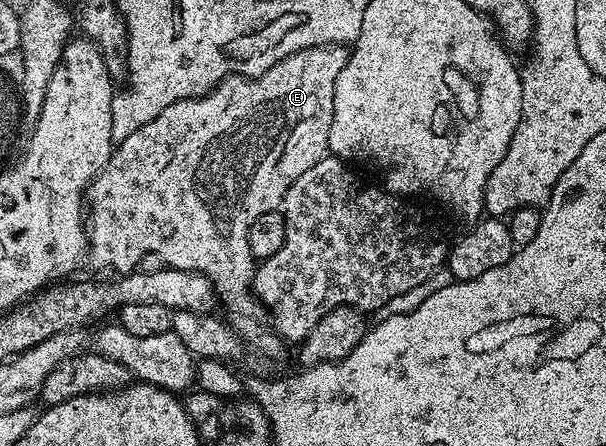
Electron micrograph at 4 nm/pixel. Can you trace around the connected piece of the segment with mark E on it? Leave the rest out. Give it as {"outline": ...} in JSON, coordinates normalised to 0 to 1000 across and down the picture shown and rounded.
{"outline":[[[530,103],[526,108],[507,108],[505,112],[492,112],[485,121],[479,121],[472,130],[465,130],[465,139],[459,139],[452,148],[446,148],[446,157],[439,157],[431,170],[393,170],[388,166],[378,166],[371,170],[368,184],[360,191],[358,197],[348,197],[338,215],[315,215],[305,224],[295,224],[287,229],[287,238],[274,238],[274,247],[267,247],[267,256],[261,256],[261,265],[254,265],[248,274],[241,274],[241,283],[234,283],[228,291],[221,291],[221,300],[215,300],[215,309],[196,316],[186,330],[185,352],[175,363],[175,372],[165,388],[152,401],[152,410],[145,415],[142,424],[142,518],[145,522],[145,572],[144,581],[147,585],[153,583],[165,601],[186,601],[186,612],[191,614],[210,614],[226,599],[224,592],[231,581],[236,578],[238,565],[257,565],[259,585],[269,587],[276,599],[292,601],[294,605],[314,605],[315,610],[325,610],[333,614],[342,623],[343,630],[353,641],[356,661],[360,666],[361,679],[370,682],[368,706],[373,711],[375,724],[380,729],[384,744],[401,762],[404,774],[424,780],[429,789],[437,789],[442,798],[455,798],[462,789],[462,771],[465,774],[464,756],[457,753],[454,742],[446,733],[444,720],[439,715],[437,700],[439,693],[427,673],[422,670],[416,652],[416,623],[422,617],[422,605],[426,599],[426,585],[413,570],[413,547],[409,543],[409,518],[413,516],[413,504],[419,500],[419,489],[427,489],[431,480],[439,480],[441,475],[454,475],[457,469],[467,460],[469,437],[472,426],[479,426],[479,417],[485,417],[485,408],[492,399],[498,399],[498,390],[505,390],[505,381],[512,381],[512,372],[518,372],[518,363],[525,363],[533,350],[543,348],[541,336],[541,312],[545,309],[545,274],[551,274],[551,184],[558,184],[558,166],[564,166],[564,148],[571,148],[574,137],[576,110],[568,103]]]}

